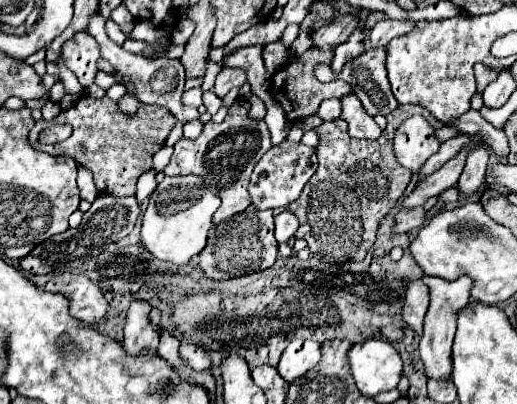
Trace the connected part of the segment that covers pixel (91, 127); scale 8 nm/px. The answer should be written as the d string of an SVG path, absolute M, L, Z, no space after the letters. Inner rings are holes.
M82 95L76 105L72 105L68 111L62 111L52 123L70 123L74 131L66 141L58 145L42 145L38 143L38 135L48 127L50 122L41 119L30 131L30 145L50 155L72 157L78 165L92 171L96 189L100 193L126 197L126 195L134 195L136 191L134 185L138 177L152 169L152 155L164 145L172 125L176 123L176 117L166 107L160 105L142 105L134 115L126 115L108 97L94 99L90 95Z

